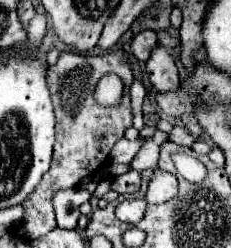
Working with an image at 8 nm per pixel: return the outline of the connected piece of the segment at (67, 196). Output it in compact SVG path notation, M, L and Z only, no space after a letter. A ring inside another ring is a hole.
M72 187L72 189L60 189L60 191L56 191L54 197L52 197L52 205L54 205L54 211L56 211L58 227L76 229L78 217L80 217L78 207L84 201L90 201L90 197L92 195L86 193L86 191L82 191L82 187Z

